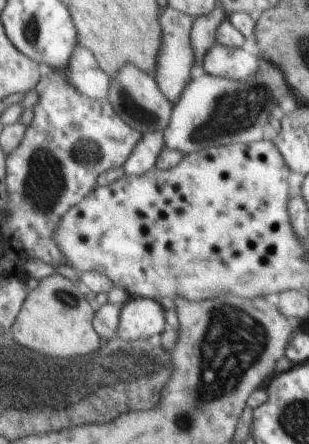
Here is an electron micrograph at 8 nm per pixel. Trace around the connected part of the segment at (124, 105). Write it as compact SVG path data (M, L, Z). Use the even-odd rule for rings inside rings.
M125 65L116 77L111 77L111 86L108 98L117 112L138 131L164 130L169 128L174 113L175 104L163 92L156 77L137 65Z

